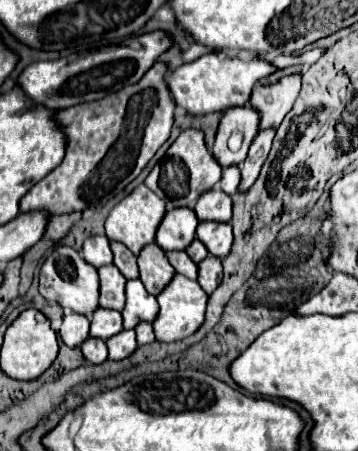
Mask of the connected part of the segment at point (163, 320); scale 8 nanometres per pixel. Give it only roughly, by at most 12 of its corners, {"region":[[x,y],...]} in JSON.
{"region":[[182,274],[156,296],[158,342],[202,326],[208,294]]}

